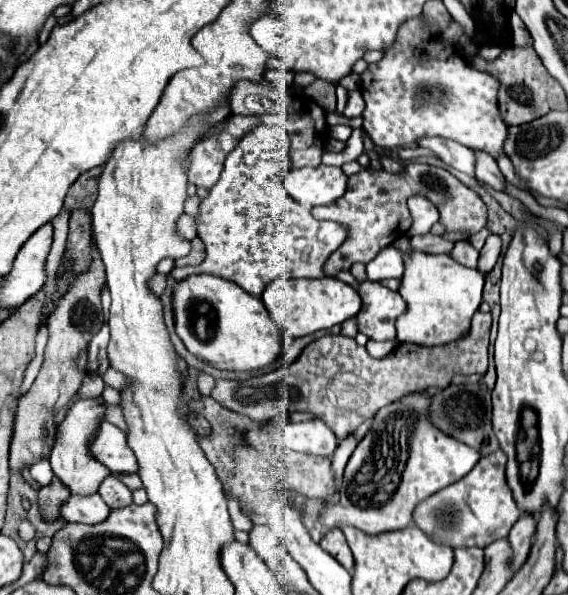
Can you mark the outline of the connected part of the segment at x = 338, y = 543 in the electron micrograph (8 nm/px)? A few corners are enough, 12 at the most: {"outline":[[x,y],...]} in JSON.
{"outline":[[331,529],[321,547],[329,551],[347,571],[355,561],[345,535]]}

